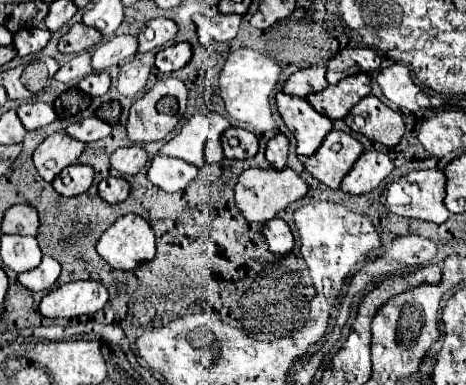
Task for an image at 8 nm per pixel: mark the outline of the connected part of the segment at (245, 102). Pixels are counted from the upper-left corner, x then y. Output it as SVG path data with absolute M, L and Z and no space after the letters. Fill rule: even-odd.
M247 48L233 50L219 74L219 96L223 98L229 116L241 124L249 124L259 132L273 132L275 120L269 108L269 94L277 84L279 72L279 64L261 52Z

